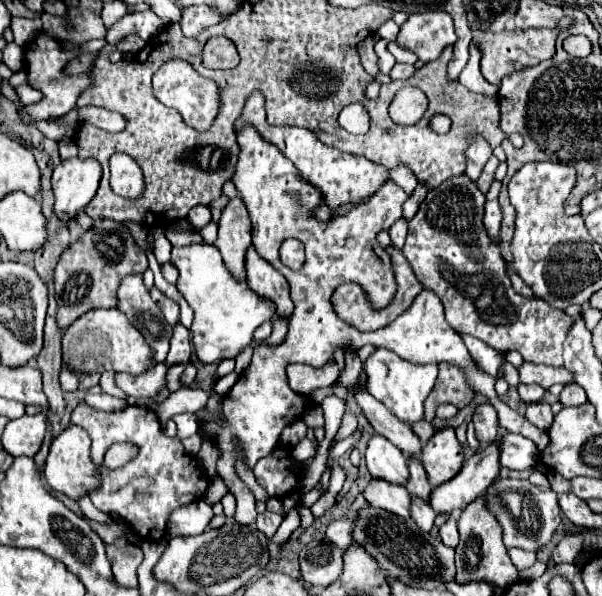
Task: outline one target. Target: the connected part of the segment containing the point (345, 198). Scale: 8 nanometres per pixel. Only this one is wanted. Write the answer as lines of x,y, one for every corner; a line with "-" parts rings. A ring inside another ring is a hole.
254,92
242,111
242,116
236,120
234,130
242,130
244,126
254,126
262,138
270,144
274,144
286,158
294,162
294,166
300,170
302,178
310,184
318,186
326,198
326,204
330,208
338,208
340,204
358,204
364,198
372,196
384,182
388,182
390,174
386,168
380,168
378,164
370,162
364,156
346,154
336,148
328,148
322,144
314,132
304,128
290,128
290,126
270,126
266,122
266,110
264,110
264,96
260,92

